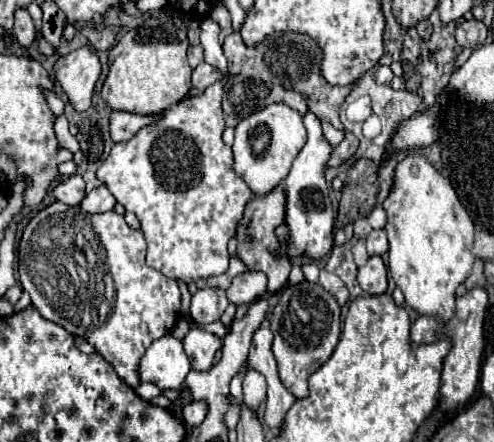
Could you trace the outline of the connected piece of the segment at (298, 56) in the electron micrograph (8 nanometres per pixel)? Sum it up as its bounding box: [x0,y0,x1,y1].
[223,31,357,169]

